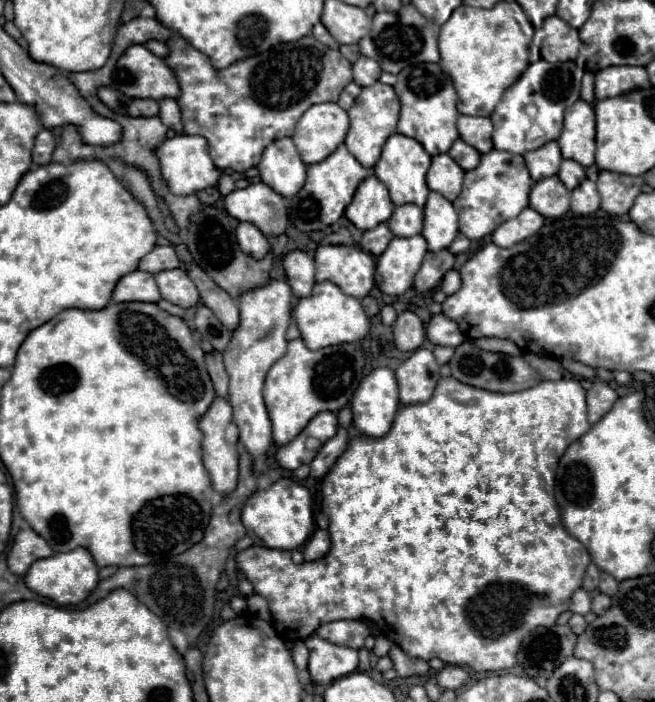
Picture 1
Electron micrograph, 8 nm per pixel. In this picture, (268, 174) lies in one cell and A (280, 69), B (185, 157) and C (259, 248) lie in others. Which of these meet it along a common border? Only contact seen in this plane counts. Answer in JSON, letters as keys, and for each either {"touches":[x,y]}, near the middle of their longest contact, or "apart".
{"A":{"touches":[269,144]},"B":"apart","C":"apart"}

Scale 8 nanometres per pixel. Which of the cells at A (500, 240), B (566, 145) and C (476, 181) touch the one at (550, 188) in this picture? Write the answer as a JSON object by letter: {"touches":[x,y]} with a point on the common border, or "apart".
{"A":{"touches":[537,211]},"B":"apart","C":{"touches":[529,193]}}

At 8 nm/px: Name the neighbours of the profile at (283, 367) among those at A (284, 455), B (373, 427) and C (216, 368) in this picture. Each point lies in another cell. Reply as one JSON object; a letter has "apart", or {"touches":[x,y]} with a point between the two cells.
{"A":{"touches":[305,426]},"B":{"touches":[355,390]},"C":"apart"}

